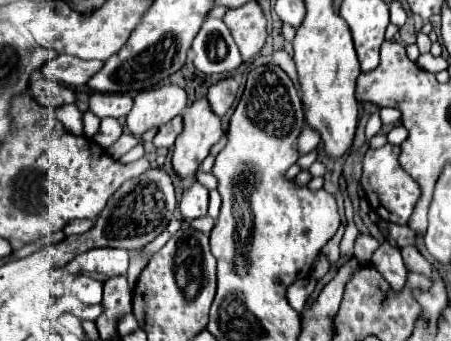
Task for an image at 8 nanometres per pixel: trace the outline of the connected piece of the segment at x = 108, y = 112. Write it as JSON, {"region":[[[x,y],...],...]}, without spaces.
{"region":[[[93,93],[89,109],[97,117],[125,117],[133,107],[133,99],[127,93]]]}

